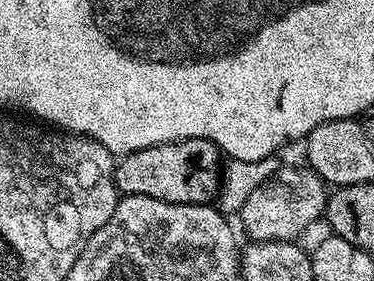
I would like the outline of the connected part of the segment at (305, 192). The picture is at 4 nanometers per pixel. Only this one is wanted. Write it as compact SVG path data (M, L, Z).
M284 165L246 197L238 218L249 240L290 243L299 240L311 223L325 214L329 194L329 188L315 171L304 165L300 168Z

